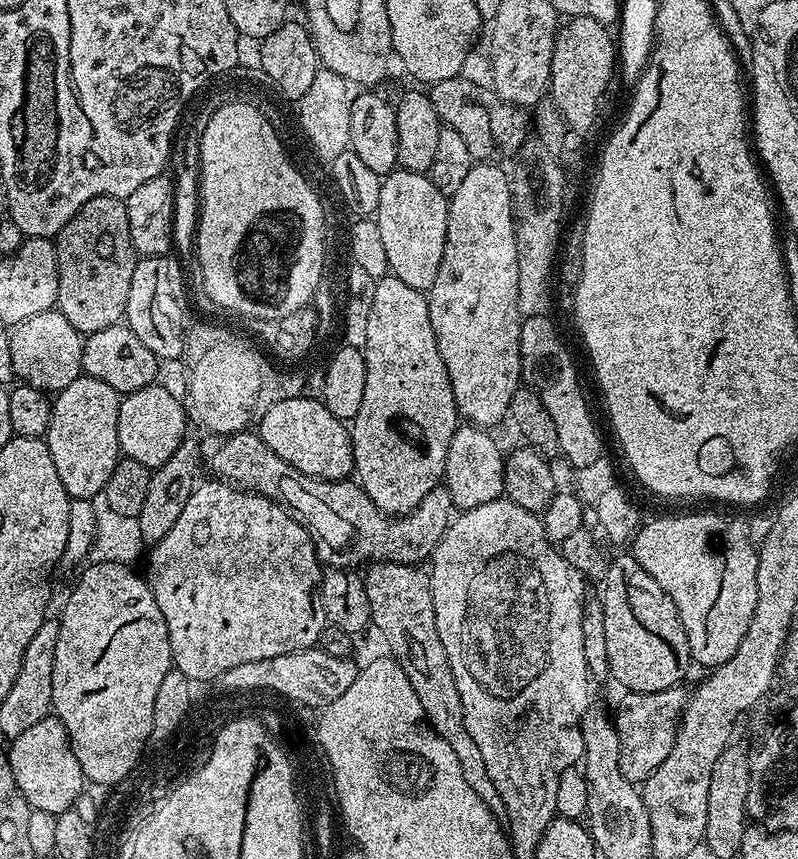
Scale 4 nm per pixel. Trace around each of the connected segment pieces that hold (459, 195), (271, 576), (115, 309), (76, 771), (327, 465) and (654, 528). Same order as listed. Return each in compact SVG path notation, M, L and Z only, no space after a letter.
M496 162L473 163L470 174L466 174L466 178L462 182L462 187L449 199L446 250L442 254L442 266L438 266L438 278L434 278L434 286L426 293L430 310L430 326L434 326L434 338L438 342L438 350L442 354L442 362L446 362L446 374L450 374L456 411L467 423L487 428L494 428L494 425L503 417L505 419L509 415L509 404L522 382L520 370L520 322L522 319L520 287L522 287L522 281L519 278L518 246L516 245L518 220L514 215L509 173L504 173L500 168L503 167Z
M211 478L205 482L197 483L192 489L186 506L182 506L182 514L178 514L178 522L170 526L166 538L151 545L148 556L148 572L146 579L152 588L154 598L158 602L158 610L162 610L162 618L166 618L166 630L170 634L170 650L172 663L182 674L186 674L193 682L208 680L220 669L237 664L237 661L255 659L260 656L264 660L285 656L291 652L300 652L303 648L314 648L320 643L320 635L326 627L324 619L324 603L320 593L322 579L322 560L318 555L316 543L300 521L294 519L290 513L279 508L272 500L260 496L257 492L246 492L219 478Z
M99 196L98 198L90 198L90 202L86 202L86 206L82 206L78 210L78 214L74 214L74 218L70 218L70 222L66 222L66 226L62 226L62 230L54 237L54 243L57 254L58 282L55 307L64 315L66 322L70 322L70 326L77 328L81 334L106 330L110 326L121 323L121 321L125 319L124 311L126 310L126 302L130 298L130 282L134 278L134 270L136 269L136 261L138 259L134 246L130 242L130 222L126 218L124 200L119 196Z
M55 714L34 722L34 726L22 730L22 734L11 737L8 761L14 782L18 782L18 790L22 790L31 809L46 810L57 817L61 812L69 811L75 805L78 794L86 791L82 766L78 764L70 738Z
M301 395L270 406L258 423L258 434L282 462L290 462L290 466L302 470L302 474L319 480L346 480L353 475L349 425L334 418L334 414L326 410L323 399L311 400Z
M692 512L689 516L660 516L657 520L641 523L630 544L630 555L633 556L670 594L682 618L686 638L690 642L690 654L693 661L701 664L704 670L717 668L724 664L738 650L746 630L754 618L754 606L758 606L758 548L744 528L736 520L727 520L716 512Z

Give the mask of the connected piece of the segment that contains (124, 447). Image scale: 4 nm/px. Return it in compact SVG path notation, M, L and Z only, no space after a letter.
M160 382L147 384L142 390L127 393L121 399L118 410L118 442L121 453L129 460L142 462L142 466L146 466L149 470L161 468L163 464L170 462L174 450L178 450L178 446L186 438L187 432L184 431L190 428L190 421L181 397L177 393L175 396L170 389L163 388L162 384Z

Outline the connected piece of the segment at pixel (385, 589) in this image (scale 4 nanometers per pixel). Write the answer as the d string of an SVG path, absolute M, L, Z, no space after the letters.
M386 560L373 563L363 573L363 578L366 598L370 598L372 607L372 624L384 635L384 640L392 651L389 652L391 659L399 662L410 678L410 686L414 686L414 694L418 694L418 702L422 702L425 720L444 739L446 746L454 750L454 758L458 758L458 766L462 766L462 778L466 778L470 790L474 790L474 794L482 798L482 802L495 814L497 820L507 821L506 806L498 790L494 790L494 782L490 782L486 761L482 759L474 738L470 738L470 730L466 730L462 698L448 665L446 650L438 638L431 575L423 567L395 564Z

